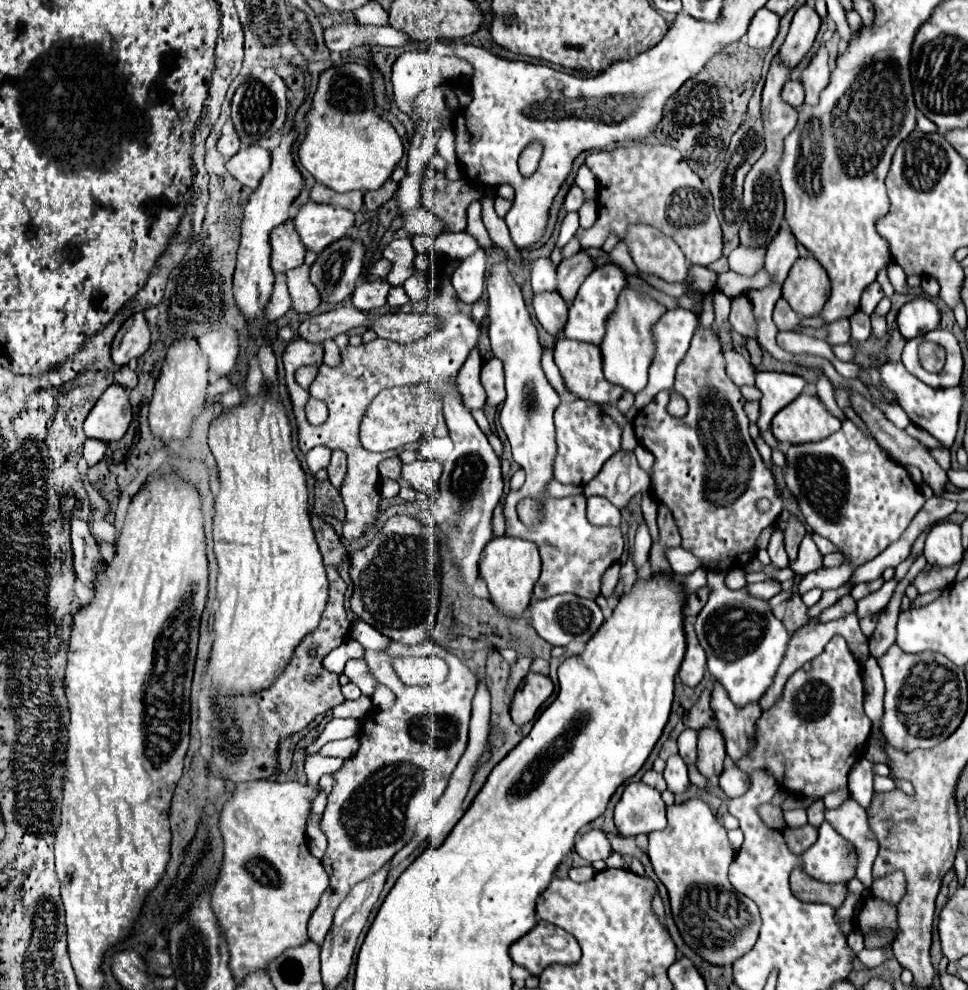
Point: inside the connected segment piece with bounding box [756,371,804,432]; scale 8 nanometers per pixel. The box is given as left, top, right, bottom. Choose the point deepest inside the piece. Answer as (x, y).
(778, 389)

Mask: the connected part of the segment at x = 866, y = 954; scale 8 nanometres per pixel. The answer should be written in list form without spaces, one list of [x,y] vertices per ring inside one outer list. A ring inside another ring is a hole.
[[[862,949],[862,951],[858,953],[858,959],[860,959],[866,967],[878,967],[878,965],[882,965],[888,957],[886,957],[886,951],[884,951],[884,949],[876,949],[876,951]]]

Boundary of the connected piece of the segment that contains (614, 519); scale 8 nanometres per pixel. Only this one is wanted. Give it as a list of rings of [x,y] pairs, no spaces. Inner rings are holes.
[[[588,497],[588,521],[594,525],[620,525],[620,509],[604,497]]]

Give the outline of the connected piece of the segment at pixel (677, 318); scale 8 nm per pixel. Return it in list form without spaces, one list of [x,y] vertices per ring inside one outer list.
[[[674,309],[674,311],[666,311],[658,319],[658,323],[652,327],[652,333],[656,335],[656,355],[654,355],[654,361],[652,361],[652,367],[650,367],[648,385],[646,385],[646,389],[642,389],[636,395],[636,401],[634,401],[636,407],[644,407],[650,399],[654,399],[656,393],[672,387],[674,375],[676,375],[676,367],[684,359],[684,355],[686,355],[686,351],[690,347],[690,341],[692,341],[694,331],[696,331],[696,323],[698,323],[698,317],[692,311]]]

